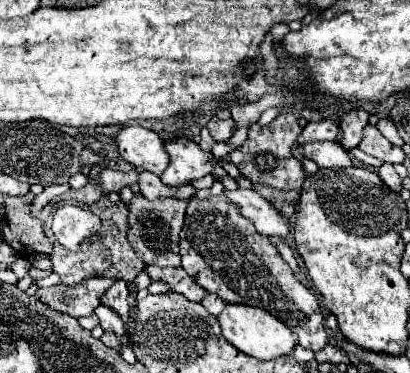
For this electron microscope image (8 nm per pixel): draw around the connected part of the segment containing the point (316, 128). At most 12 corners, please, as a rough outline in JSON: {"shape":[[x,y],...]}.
{"shape":[[333,120],[307,122],[299,144],[335,140],[339,126]]}

